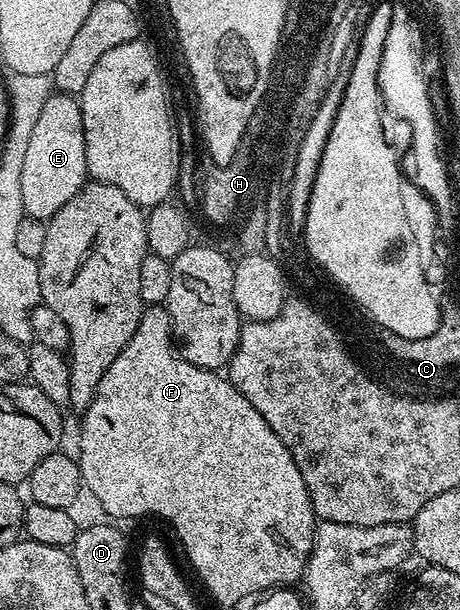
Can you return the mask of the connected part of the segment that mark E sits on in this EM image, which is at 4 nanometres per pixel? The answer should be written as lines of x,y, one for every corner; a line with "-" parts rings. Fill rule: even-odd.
51,92
48,103
44,103
44,111
40,111
40,119
36,127
32,127
32,139
28,142
28,151
24,154
24,168
20,171
20,199
24,199
24,214
35,221
47,222
82,190
87,184
86,144
84,143
84,127
82,126
81,104
71,94

